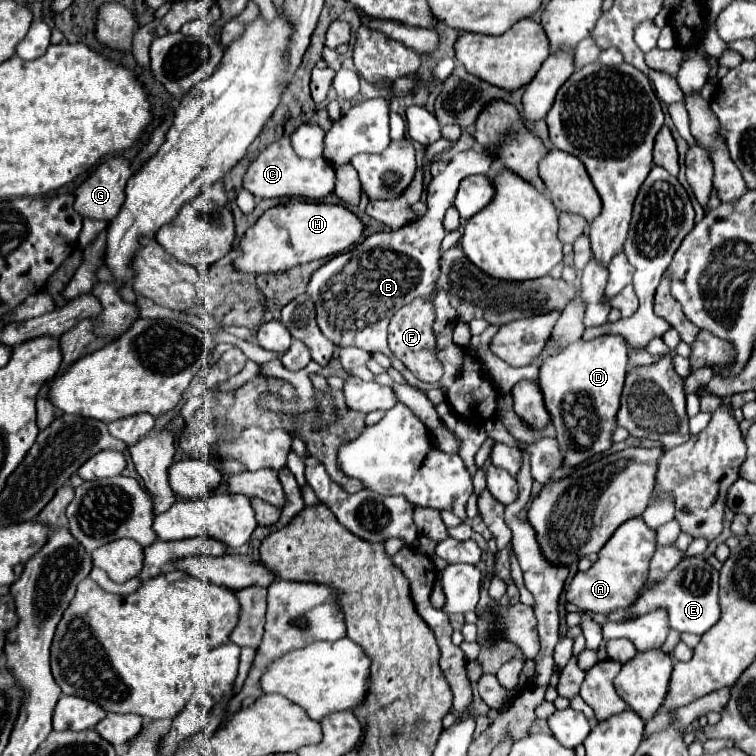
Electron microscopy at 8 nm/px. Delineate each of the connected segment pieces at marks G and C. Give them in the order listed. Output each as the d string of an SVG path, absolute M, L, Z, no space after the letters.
M124 156L104 160L76 190L76 212L84 218L110 222L124 204L124 188L132 176L130 162Z
M284 136L278 142L270 144L260 156L248 166L244 174L244 190L252 192L258 198L276 198L276 196L304 196L310 200L324 198L334 190L334 168L324 160L304 160L292 150L290 138Z

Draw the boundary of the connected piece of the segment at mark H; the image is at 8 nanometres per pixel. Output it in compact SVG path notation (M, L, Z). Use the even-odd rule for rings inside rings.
M290 198L270 210L266 210L258 222L246 230L240 240L242 256L236 258L236 268L250 274L264 272L284 272L292 266L306 264L318 258L330 258L346 252L354 246L364 232L360 216L344 208L342 204L310 202Z

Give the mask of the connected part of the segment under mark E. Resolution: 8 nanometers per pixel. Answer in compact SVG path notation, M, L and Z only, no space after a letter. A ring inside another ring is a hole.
M694 556L690 560L682 560L652 594L644 594L636 606L636 618L654 610L666 608L670 626L676 632L690 632L690 634L704 634L720 620L720 602L718 602L718 570L714 570L704 556ZM698 570L700 570L700 588L698 588Z

